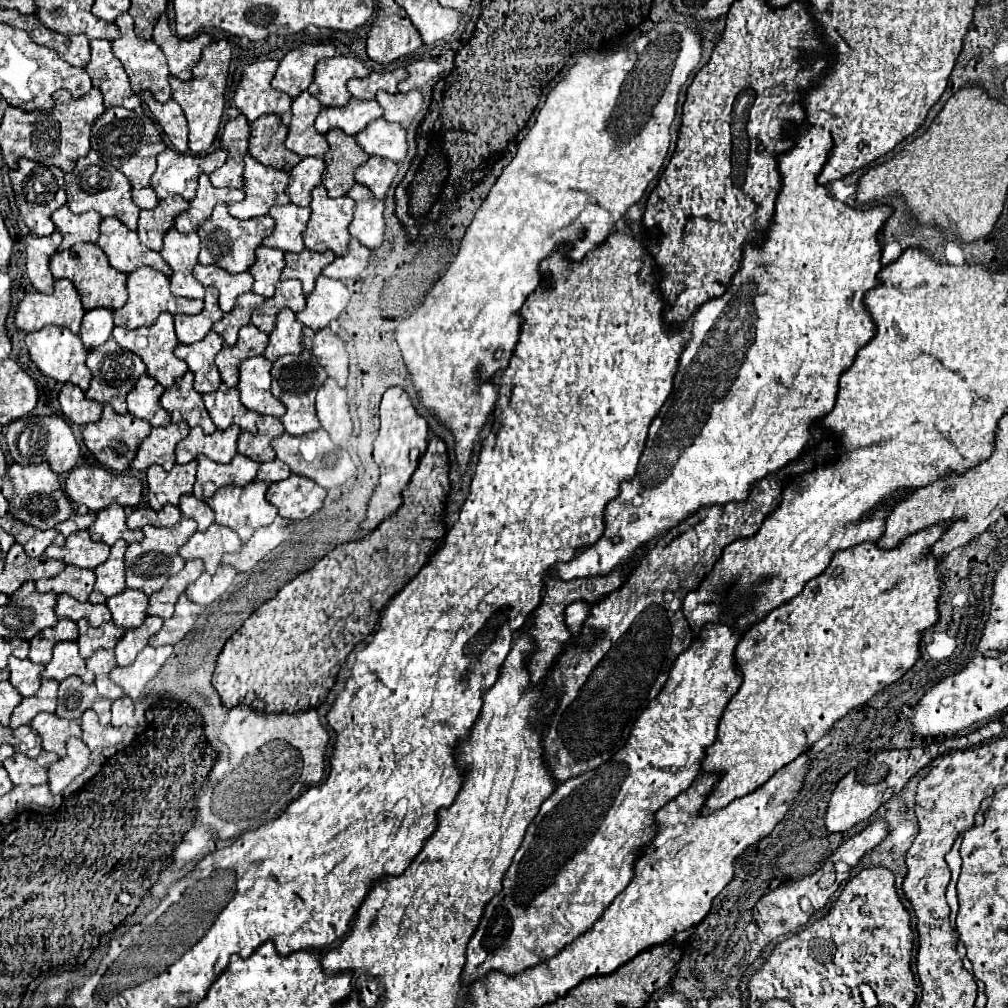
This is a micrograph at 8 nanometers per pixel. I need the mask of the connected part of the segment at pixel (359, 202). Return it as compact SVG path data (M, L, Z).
M356 183L348 195L356 201L354 219L350 223L350 235L356 237L368 249L376 249L384 237L384 201L376 199L366 185Z

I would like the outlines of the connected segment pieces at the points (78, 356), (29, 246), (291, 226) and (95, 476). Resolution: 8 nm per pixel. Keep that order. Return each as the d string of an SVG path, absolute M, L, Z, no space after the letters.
M46 325L40 331L34 331L34 333L26 335L26 347L30 351L32 361L36 363L36 367L44 375L48 375L48 377L52 377L56 381L62 381L62 383L70 381L70 383L78 385L82 391L88 389L92 375L90 375L90 369L86 367L86 353L88 351L82 345L80 335L74 335L74 333L70 333L68 329L62 329L62 327Z
M54 231L48 237L38 237L34 233L28 233L24 237L26 247L26 271L32 281L32 287L40 293L52 293L54 277L48 271L48 259L58 249L62 241L62 233Z
M288 203L282 207L272 207L268 215L276 221L276 227L272 235L264 239L266 247L274 247L280 251L292 251L292 253L300 253L302 249L306 249L302 241L302 233L306 229L310 209L302 209L302 207Z
M82 465L70 471L66 493L72 501L86 505L90 511L100 511L112 503L134 507L142 495L142 481L138 477L112 473L98 465Z

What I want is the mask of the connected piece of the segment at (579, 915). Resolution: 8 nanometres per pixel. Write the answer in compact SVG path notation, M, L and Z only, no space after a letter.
M706 625L702 635L678 657L678 661L674 661L666 685L636 719L626 745L604 765L560 783L540 805L538 815L528 825L524 841L504 875L504 889L486 905L482 921L468 943L464 985L484 977L488 971L514 975L552 957L590 929L610 901L626 889L640 847L654 837L654 813L688 789L698 777L704 749L714 743L718 719L728 699L740 687L740 677L734 669L734 649L738 641L740 635L728 625Z

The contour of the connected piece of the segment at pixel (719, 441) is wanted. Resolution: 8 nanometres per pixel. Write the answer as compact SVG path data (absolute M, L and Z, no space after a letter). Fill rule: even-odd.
M804 125L790 137L794 137L796 145L778 157L782 189L776 197L776 213L766 241L762 247L746 245L740 271L734 275L730 289L726 289L724 297L706 301L694 315L690 339L674 375L672 393L658 417L650 423L638 471L632 481L620 485L618 497L606 505L604 537L570 563L550 567L548 575L564 581L608 575L606 569L636 561L638 549L644 549L648 541L678 527L698 509L744 501L752 485L762 481L762 477L776 473L802 455L812 439L810 425L830 413L836 403L842 371L852 365L856 351L874 335L874 323L864 309L862 297L878 285L876 275L882 267L882 247L876 235L890 215L890 209L852 209L846 203L834 201L828 187L816 183L832 149L832 137L826 129Z

